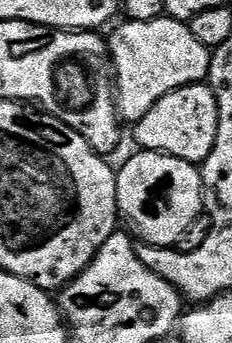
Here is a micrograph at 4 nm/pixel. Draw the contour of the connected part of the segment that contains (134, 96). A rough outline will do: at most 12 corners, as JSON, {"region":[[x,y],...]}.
{"region":[[129,20],[107,40],[117,110],[136,122],[209,75],[184,20]]}

